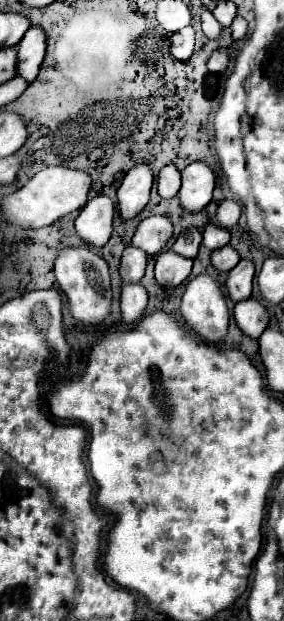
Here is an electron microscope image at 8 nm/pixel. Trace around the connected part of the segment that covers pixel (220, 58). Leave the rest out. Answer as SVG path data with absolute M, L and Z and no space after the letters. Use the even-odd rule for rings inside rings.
M215 49L211 53L211 57L207 59L207 69L211 73L221 73L227 69L227 63L229 63L229 57L227 57L227 49Z

